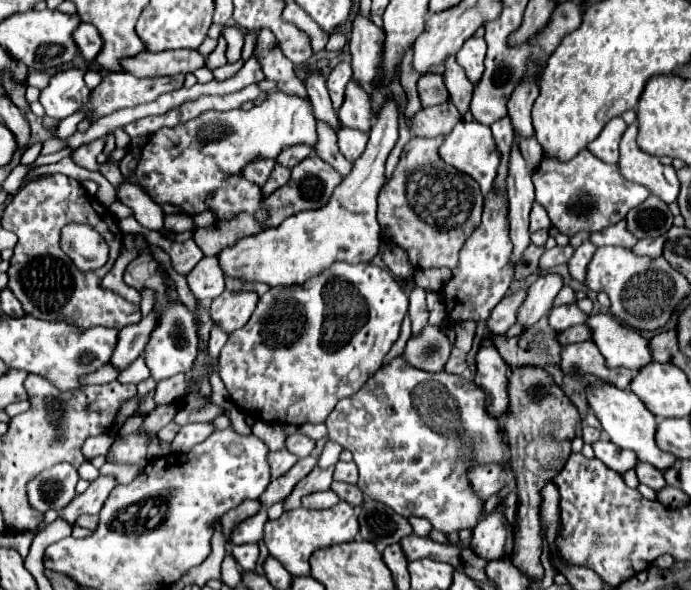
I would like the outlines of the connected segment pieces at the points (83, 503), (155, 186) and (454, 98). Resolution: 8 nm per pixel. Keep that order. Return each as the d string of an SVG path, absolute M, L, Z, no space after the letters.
M100 476L98 480L94 480L88 486L88 490L84 494L74 496L70 506L66 506L58 512L58 518L66 520L70 526L74 526L74 522L80 514L98 514L114 486L116 486L116 480L112 476Z
M276 90L250 110L206 112L176 128L154 132L142 148L136 174L130 182L144 186L158 204L170 202L180 206L184 214L198 214L206 210L204 198L220 186L226 174L240 174L242 166L252 158L276 158L284 146L294 146L298 142L306 142L310 148L316 144L312 102L298 94Z
M450 56L444 60L444 82L446 82L446 88L450 92L450 102L460 110L460 114L468 112L470 108L470 100L472 100L472 82L466 78L464 70L456 64L456 58Z

